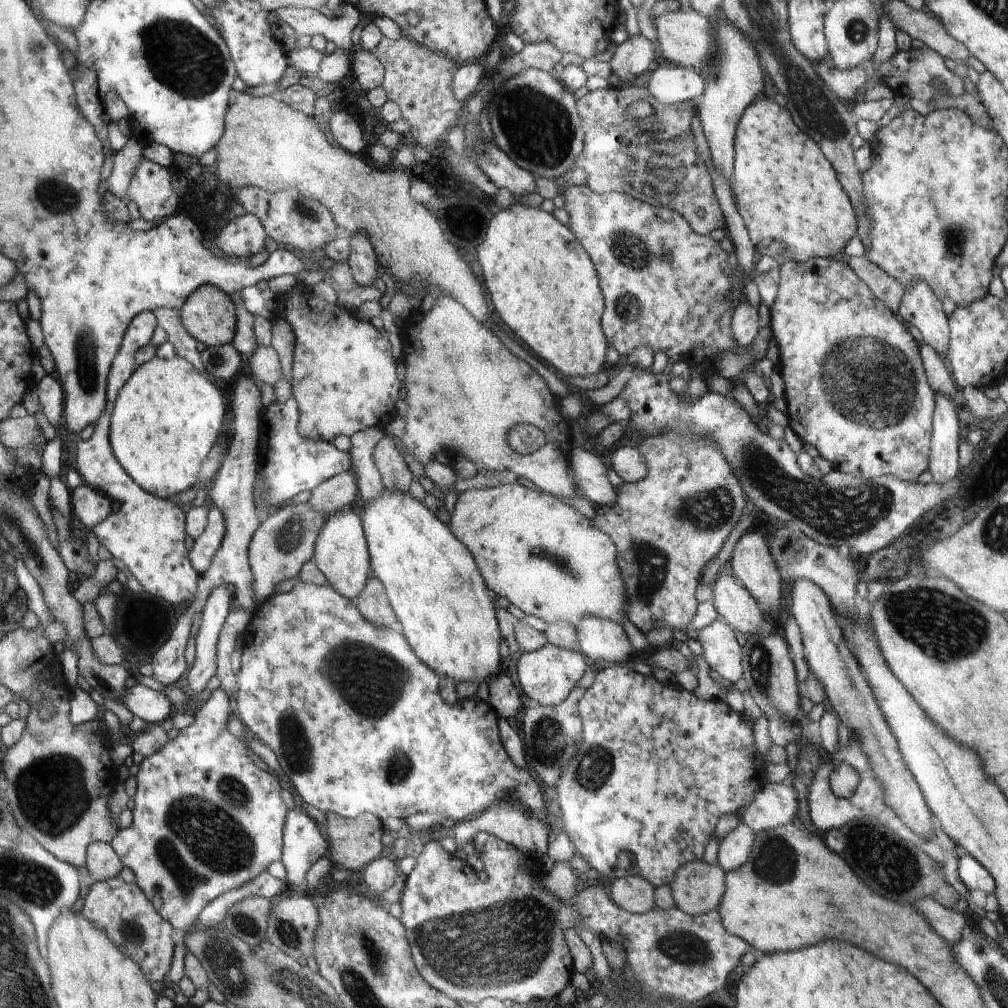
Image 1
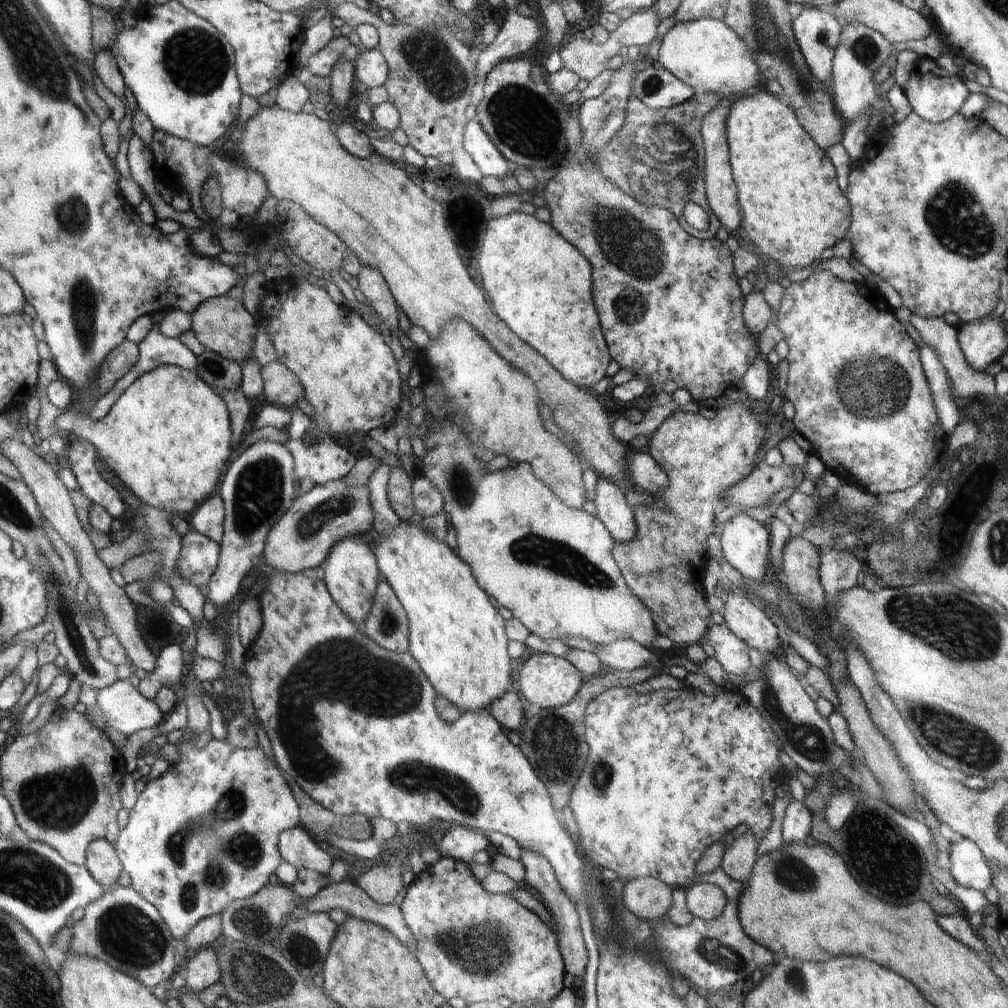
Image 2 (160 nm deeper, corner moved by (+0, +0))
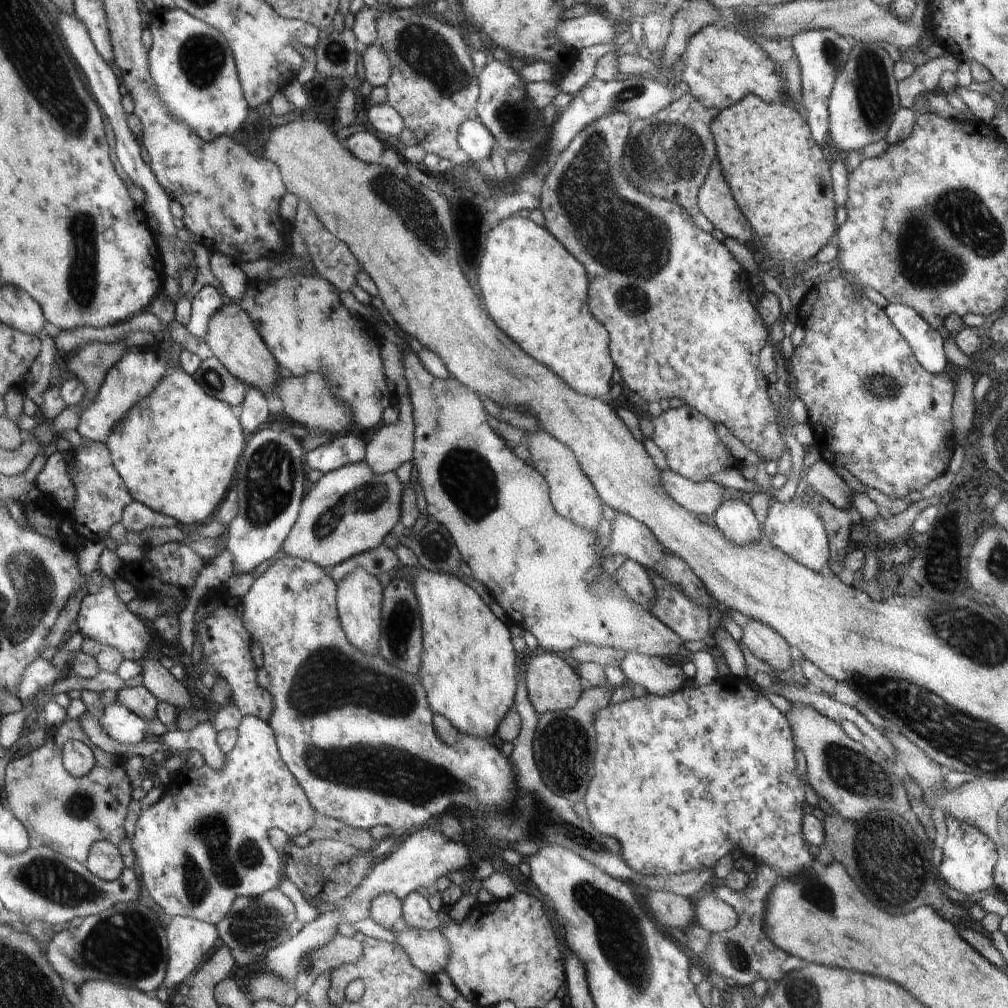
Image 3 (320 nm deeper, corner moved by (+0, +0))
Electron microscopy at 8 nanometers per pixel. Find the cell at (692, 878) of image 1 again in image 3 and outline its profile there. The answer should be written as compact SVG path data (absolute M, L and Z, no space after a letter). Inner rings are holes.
M715 891L700 894L694 899L695 920L711 933L731 931L739 925L735 907L716 896Z

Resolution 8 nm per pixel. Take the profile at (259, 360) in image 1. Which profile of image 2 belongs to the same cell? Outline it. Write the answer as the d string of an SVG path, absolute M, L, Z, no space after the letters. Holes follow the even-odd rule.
M277 360L262 367L263 393L272 405L287 407L305 399L300 379Z

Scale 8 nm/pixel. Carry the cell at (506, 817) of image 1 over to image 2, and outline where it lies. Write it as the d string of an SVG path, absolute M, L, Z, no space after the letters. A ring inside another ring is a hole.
M521 848L521 863L524 865L523 881L530 886L531 891L537 896L539 902L544 904L553 918L555 926L551 928L555 931L556 936L558 936L560 950L565 958L566 972L570 976L582 978L586 972L586 964L588 964L588 953L582 939L576 904L562 890L555 877L553 868L550 866L549 860L546 860L544 855L539 855L537 852L527 851Z

